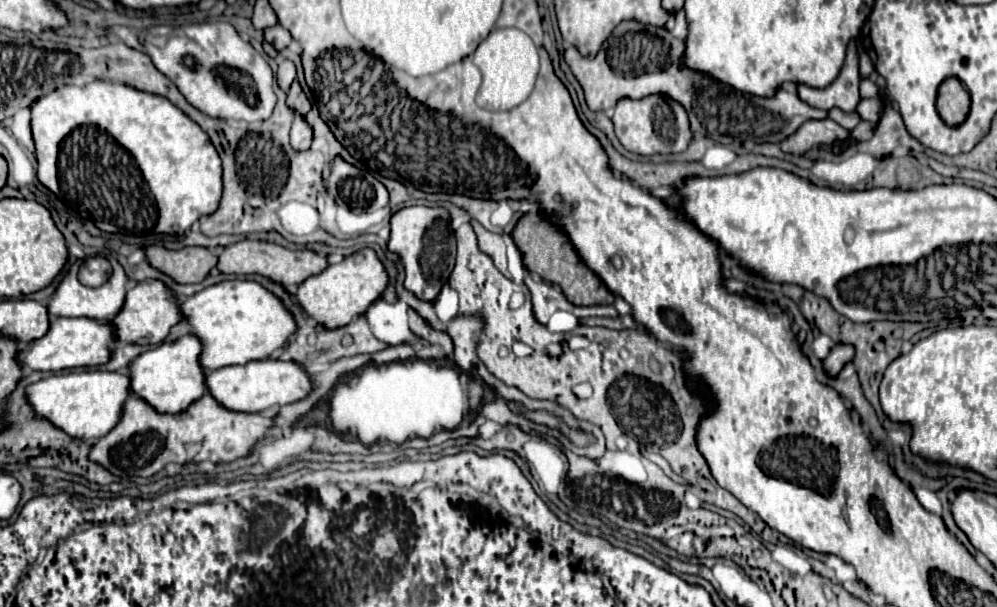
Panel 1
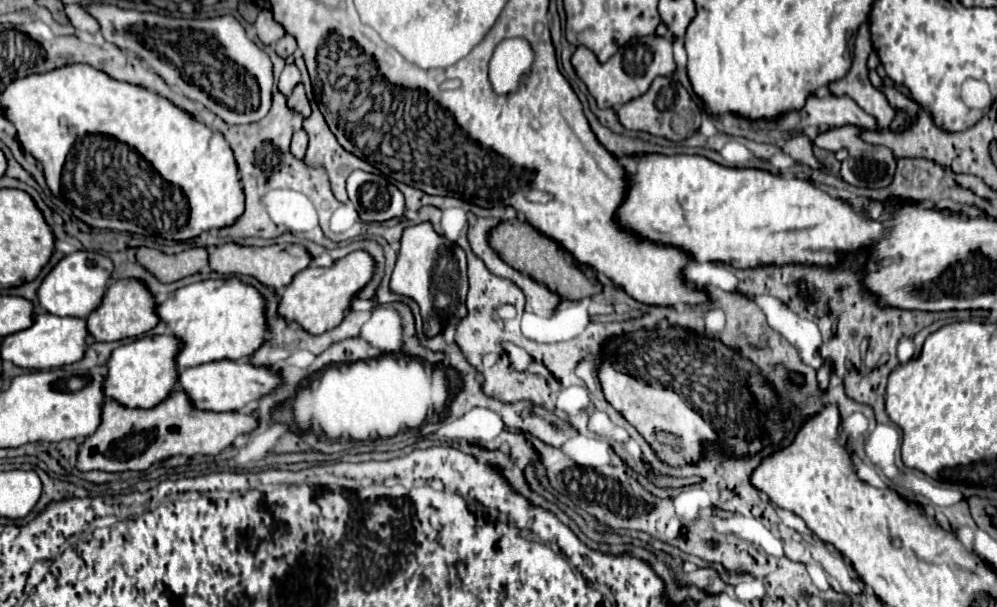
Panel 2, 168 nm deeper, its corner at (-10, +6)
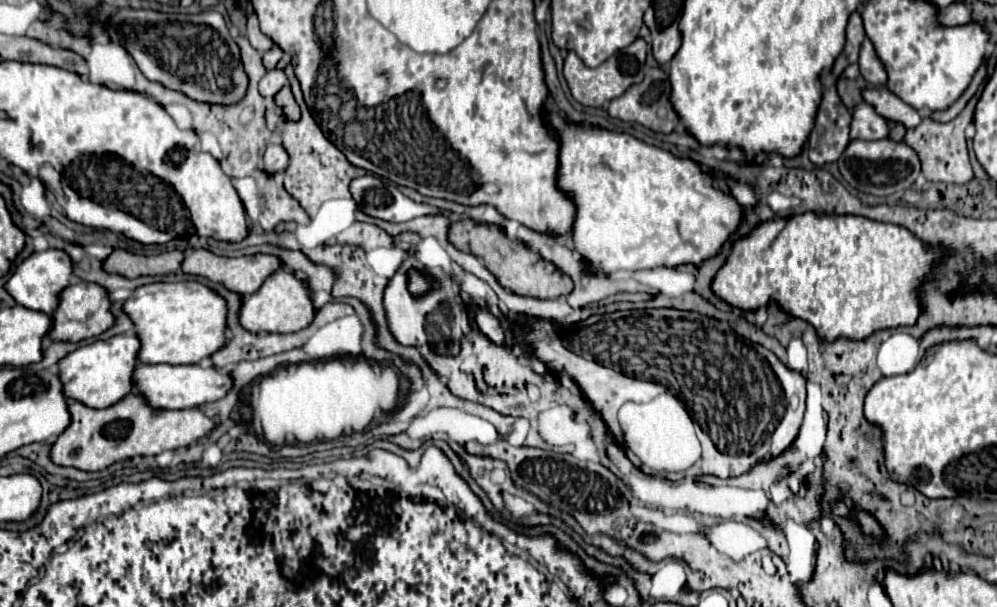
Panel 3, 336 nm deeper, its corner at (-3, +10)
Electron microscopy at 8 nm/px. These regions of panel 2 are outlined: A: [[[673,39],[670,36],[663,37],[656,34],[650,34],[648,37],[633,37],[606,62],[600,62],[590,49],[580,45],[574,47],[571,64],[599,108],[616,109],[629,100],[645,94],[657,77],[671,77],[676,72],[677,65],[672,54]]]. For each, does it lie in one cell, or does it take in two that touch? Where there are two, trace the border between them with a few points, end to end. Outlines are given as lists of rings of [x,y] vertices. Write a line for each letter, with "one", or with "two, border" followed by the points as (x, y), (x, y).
A: one

